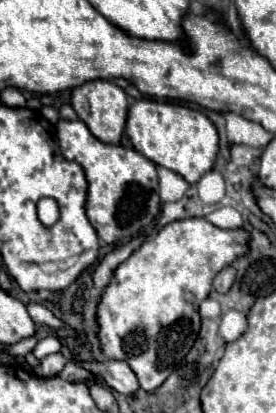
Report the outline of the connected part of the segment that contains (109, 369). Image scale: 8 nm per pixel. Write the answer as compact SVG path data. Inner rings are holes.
M74 354L72 361L90 372L101 374L101 378L105 380L105 384L109 388L113 388L125 396L135 394L139 388L137 376L133 374L133 370L129 368L127 362L121 362L121 360L78 361Z

